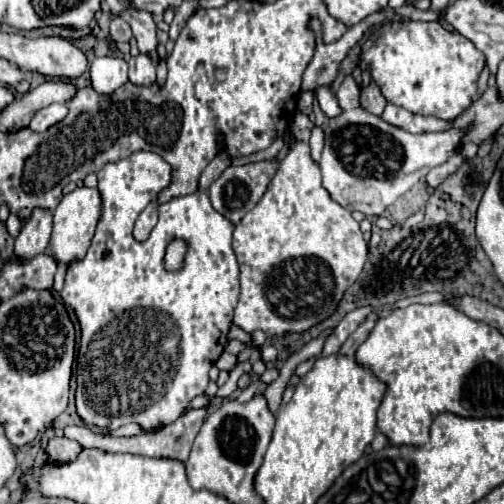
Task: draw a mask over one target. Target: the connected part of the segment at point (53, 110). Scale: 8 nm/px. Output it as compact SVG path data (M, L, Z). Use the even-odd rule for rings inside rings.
M53 103L41 111L37 111L29 123L29 129L37 131L37 133L43 133L47 131L51 125L59 123L63 117L67 115L67 107L61 105L61 103Z

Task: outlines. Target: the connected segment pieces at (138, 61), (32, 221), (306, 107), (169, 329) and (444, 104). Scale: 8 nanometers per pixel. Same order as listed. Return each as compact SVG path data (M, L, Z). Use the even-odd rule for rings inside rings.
M147 55L131 57L131 61L129 61L129 81L137 83L137 85L145 85L145 87L151 87L151 85L157 83L155 65L151 63L151 59Z
M41 209L33 211L33 215L25 221L19 237L15 239L17 261L27 263L47 249L51 227L53 227L51 219L53 219L51 211L41 211Z
M302 91L298 96L297 107L306 115L309 115L312 112L312 104L315 97L315 93L310 91Z
M139 151L139 153L133 153L131 157L127 159L121 159L117 163L107 163L99 173L99 195L101 195L101 219L97 223L97 229L95 229L95 235L91 239L91 245L89 245L89 251L85 255L85 259L81 259L81 263L73 263L73 267L67 269L67 277L65 277L65 287L61 291L61 297L65 301L65 305L69 305L73 311L75 311L75 317L79 321L79 327L81 327L81 341L79 341L79 353L77 353L77 393L75 393L75 399L77 399L77 415L81 417L83 423L91 425L93 429L97 431L111 431L111 429L119 429L121 425L127 425L127 423L137 423L143 427L143 431L155 431L155 429L161 429L161 427L167 427L169 423L175 423L185 407L189 405L191 399L195 399L197 395L201 395L209 383L209 369L211 365L219 359L219 355L223 353L225 349L225 343L227 343L227 333L229 333L229 327L233 323L233 311L235 311L235 305L237 305L237 299L239 299L239 267L237 267L237 259L233 255L233 249L231 249L231 235L233 235L233 223L229 223L223 215L219 215L217 211L213 211L211 203L209 203L209 197L205 191L195 191L191 195L185 195L185 197L177 197L177 199L171 199L169 203L161 205L159 207L159 223L155 225L155 229L151 231L149 239L147 241L137 241L133 237L133 227L135 227L135 221L137 217L141 215L141 211L149 205L149 201L163 189L169 185L169 179L171 179L171 167L159 157L159 155L153 155L153 153L145 153L145 151ZM171 239L185 239L189 243L189 257L187 257L187 263L183 265L181 271L165 271L163 267L163 255L165 255L165 245L171 241Z
M397 21L383 23L363 45L361 69L369 69L387 101L411 113L455 119L477 95L477 79L485 55L463 35L449 33L441 23Z

